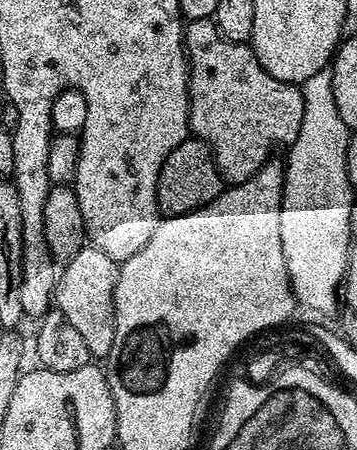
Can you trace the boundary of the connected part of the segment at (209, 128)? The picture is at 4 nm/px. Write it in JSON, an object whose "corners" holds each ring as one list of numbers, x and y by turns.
{"corners":[[214,17,190,19,183,28,183,46,190,66,190,133,209,144,224,183,236,186,252,178,278,146,290,148,295,143,305,116,303,91,296,83,269,76,250,45,230,42,215,27]]}

